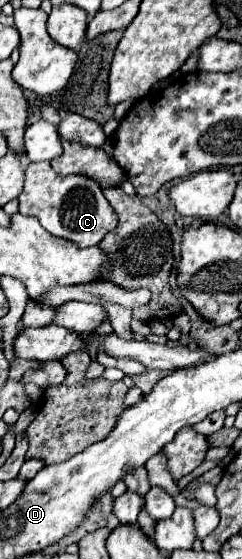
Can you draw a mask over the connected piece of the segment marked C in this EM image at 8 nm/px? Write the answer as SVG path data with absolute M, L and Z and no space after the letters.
M29 163L25 171L25 189L19 195L19 213L35 215L41 225L55 237L77 243L79 247L93 247L117 227L117 215L103 197L97 181L85 175L57 175L49 163Z

